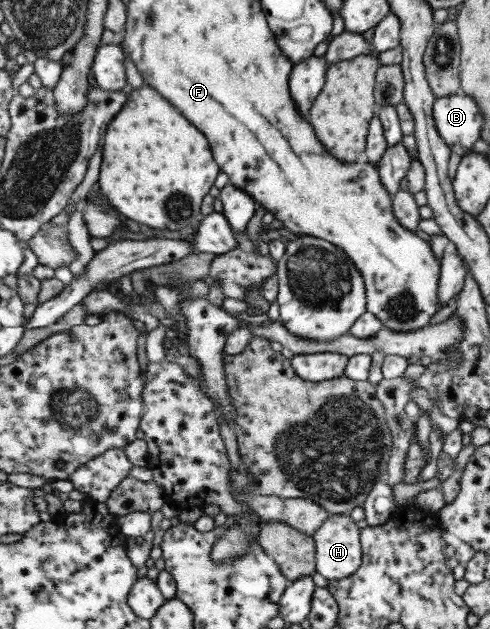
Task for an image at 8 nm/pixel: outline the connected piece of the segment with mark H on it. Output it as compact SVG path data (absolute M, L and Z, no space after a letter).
M333 514L313 535L316 542L317 572L325 579L338 581L354 576L363 564L363 544L361 528L356 525L351 514Z

